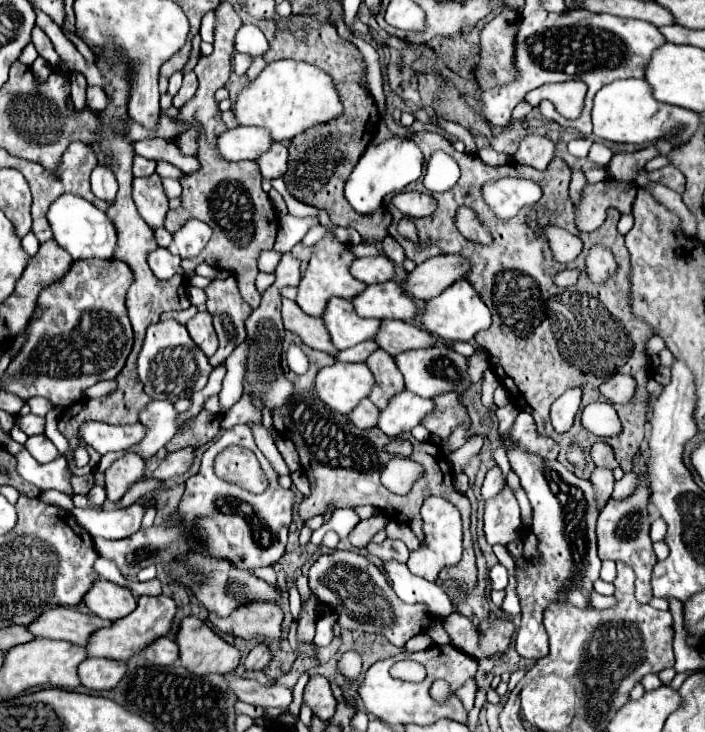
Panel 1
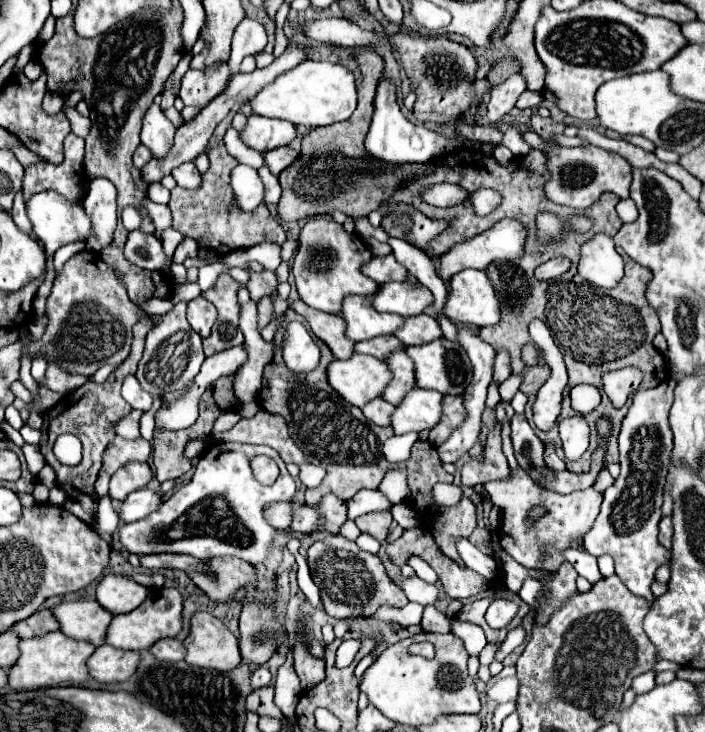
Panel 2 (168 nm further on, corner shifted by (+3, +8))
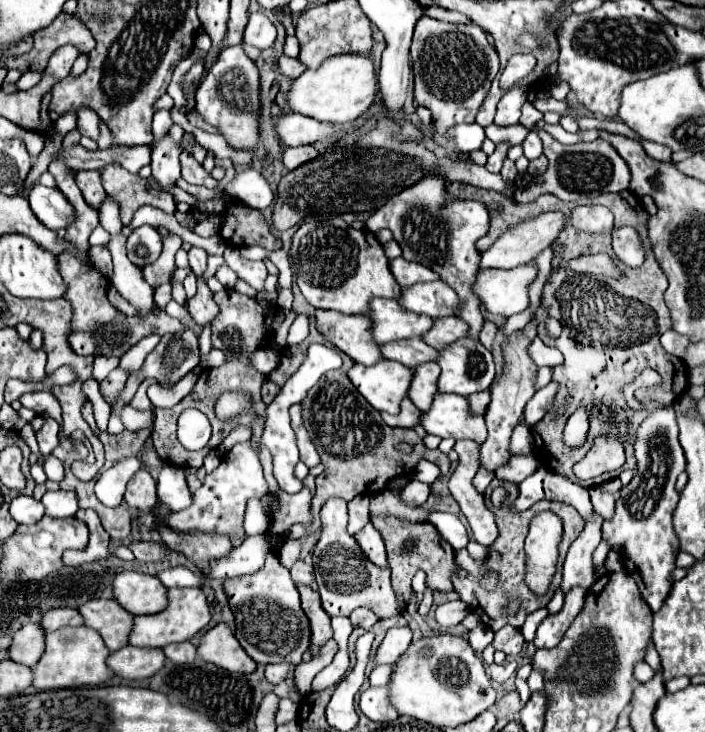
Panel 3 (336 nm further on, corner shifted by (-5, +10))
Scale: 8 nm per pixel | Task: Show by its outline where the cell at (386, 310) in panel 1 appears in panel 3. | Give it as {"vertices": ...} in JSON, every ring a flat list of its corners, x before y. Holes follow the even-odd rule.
{"vertices":[[437,280,403,288,399,304,415,314,443,318,457,314,459,296,445,282]]}

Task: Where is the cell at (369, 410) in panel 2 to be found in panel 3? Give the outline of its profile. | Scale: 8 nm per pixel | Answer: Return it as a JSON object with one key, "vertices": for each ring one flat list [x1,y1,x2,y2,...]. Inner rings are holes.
{"vertices":[[405,398,401,402,401,412,397,416,391,416,391,414,381,414,385,424,387,426,399,426,399,428,415,428,421,420,421,410,409,400]]}

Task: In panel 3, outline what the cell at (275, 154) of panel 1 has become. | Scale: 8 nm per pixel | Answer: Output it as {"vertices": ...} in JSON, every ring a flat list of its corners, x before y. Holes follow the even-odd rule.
{"vertices":[[299,146,299,148,287,148,283,154,283,164,287,166,287,170,295,170,311,160,315,160,319,156,315,146]]}

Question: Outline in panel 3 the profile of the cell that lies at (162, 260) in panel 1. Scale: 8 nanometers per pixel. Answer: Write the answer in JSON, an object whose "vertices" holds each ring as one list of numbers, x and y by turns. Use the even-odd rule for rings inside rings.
{"vertices":[[139,226,127,236,127,256,137,266,155,262,161,254,161,236,153,226]]}

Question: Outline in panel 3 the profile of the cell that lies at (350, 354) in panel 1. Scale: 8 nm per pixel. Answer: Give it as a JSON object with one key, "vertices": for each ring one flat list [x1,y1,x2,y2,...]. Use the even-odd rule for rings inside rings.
{"vertices":[[413,338,407,342,389,342,381,346,385,358,401,362,407,368,415,368,423,362,435,362,439,358,439,350,425,344,421,338]]}

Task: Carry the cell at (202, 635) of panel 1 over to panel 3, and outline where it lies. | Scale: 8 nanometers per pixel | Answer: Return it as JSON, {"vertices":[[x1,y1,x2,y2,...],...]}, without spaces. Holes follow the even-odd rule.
{"vertices":[[217,624,215,628,211,628,201,638,197,650,203,660,217,664,219,668,225,668,229,672,251,674,257,668,255,660,247,656,247,652,241,648,241,644,237,642,227,624]]}

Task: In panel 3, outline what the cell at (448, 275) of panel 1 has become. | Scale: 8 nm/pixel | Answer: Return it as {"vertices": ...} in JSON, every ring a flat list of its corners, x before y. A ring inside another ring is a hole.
{"vertices":[[545,212,545,214,541,214,541,216,537,216,537,218,529,220,529,222,521,222,519,226,513,226,487,252,481,254,481,268,515,268,515,266,521,266,523,262,533,262,535,256,543,248,551,246,559,238,565,224,567,224,565,214,561,214,561,212]]}

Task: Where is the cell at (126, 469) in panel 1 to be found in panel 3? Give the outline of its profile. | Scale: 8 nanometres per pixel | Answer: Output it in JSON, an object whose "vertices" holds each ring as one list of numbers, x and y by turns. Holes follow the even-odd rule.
{"vertices":[[141,468,127,484,125,502,129,508,151,510,157,502,157,482,147,468]]}

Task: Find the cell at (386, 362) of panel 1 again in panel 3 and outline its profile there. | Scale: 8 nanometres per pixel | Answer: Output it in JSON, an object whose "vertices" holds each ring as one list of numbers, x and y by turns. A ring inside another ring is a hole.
{"vertices":[[425,362,423,366,413,368,413,384,409,390,409,398,419,406,419,410,427,412,431,408,433,396,437,394,437,378,441,374,437,362]]}

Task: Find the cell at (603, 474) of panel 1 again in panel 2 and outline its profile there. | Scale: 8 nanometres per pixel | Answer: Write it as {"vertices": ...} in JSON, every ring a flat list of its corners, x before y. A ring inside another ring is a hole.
{"vertices":[[519,470,517,474,513,472,507,484,487,482,485,490,491,502,499,506,503,512,503,524,501,524,503,548,525,568,539,568,539,570,559,568,559,564,563,562,561,552,571,546,571,540,583,538,583,534,595,522,601,502,603,502,603,494,595,486,561,496,561,494,539,488,523,470],[535,506,547,508,547,514,529,522,529,512]]}

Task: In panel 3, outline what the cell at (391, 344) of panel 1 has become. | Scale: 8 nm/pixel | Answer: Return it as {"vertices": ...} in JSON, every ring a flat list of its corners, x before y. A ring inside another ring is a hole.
{"vertices":[[451,316,451,318,437,318,435,326,423,336,423,340,429,346,435,346,437,350,443,350,443,348,447,348,449,344,453,344,455,340,459,340,467,334,469,334,467,322,463,322,457,316]]}

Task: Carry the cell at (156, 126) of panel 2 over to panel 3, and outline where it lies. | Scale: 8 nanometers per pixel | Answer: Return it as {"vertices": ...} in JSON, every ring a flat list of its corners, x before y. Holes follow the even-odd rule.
{"vertices":[[165,136,159,142,153,142,151,168,153,168,153,178,161,184,161,188,173,186,181,178,179,154,181,154,179,144,175,144,169,136]]}

